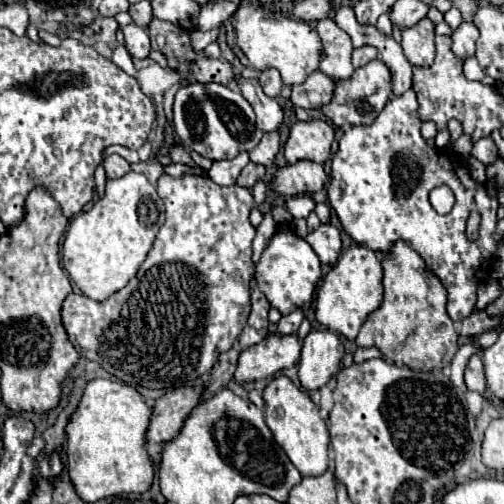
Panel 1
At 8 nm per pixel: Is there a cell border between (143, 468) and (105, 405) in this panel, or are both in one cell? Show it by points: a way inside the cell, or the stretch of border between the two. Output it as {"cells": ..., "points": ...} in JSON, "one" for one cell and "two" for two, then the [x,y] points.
{"cells":"one","points":[[119,442]]}

